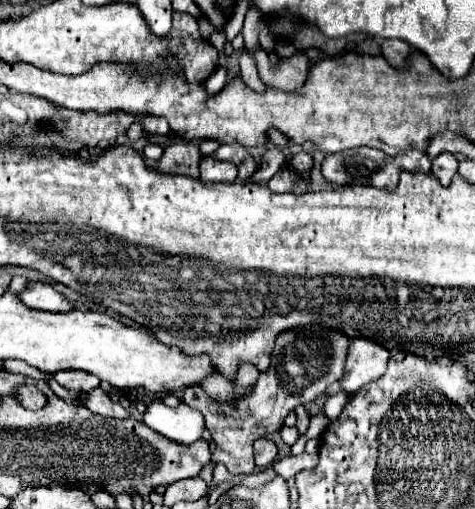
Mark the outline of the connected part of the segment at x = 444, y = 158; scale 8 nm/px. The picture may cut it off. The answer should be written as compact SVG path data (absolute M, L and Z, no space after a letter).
M441 153L431 161L431 175L435 175L443 185L449 185L453 175L457 173L457 159L451 153Z

